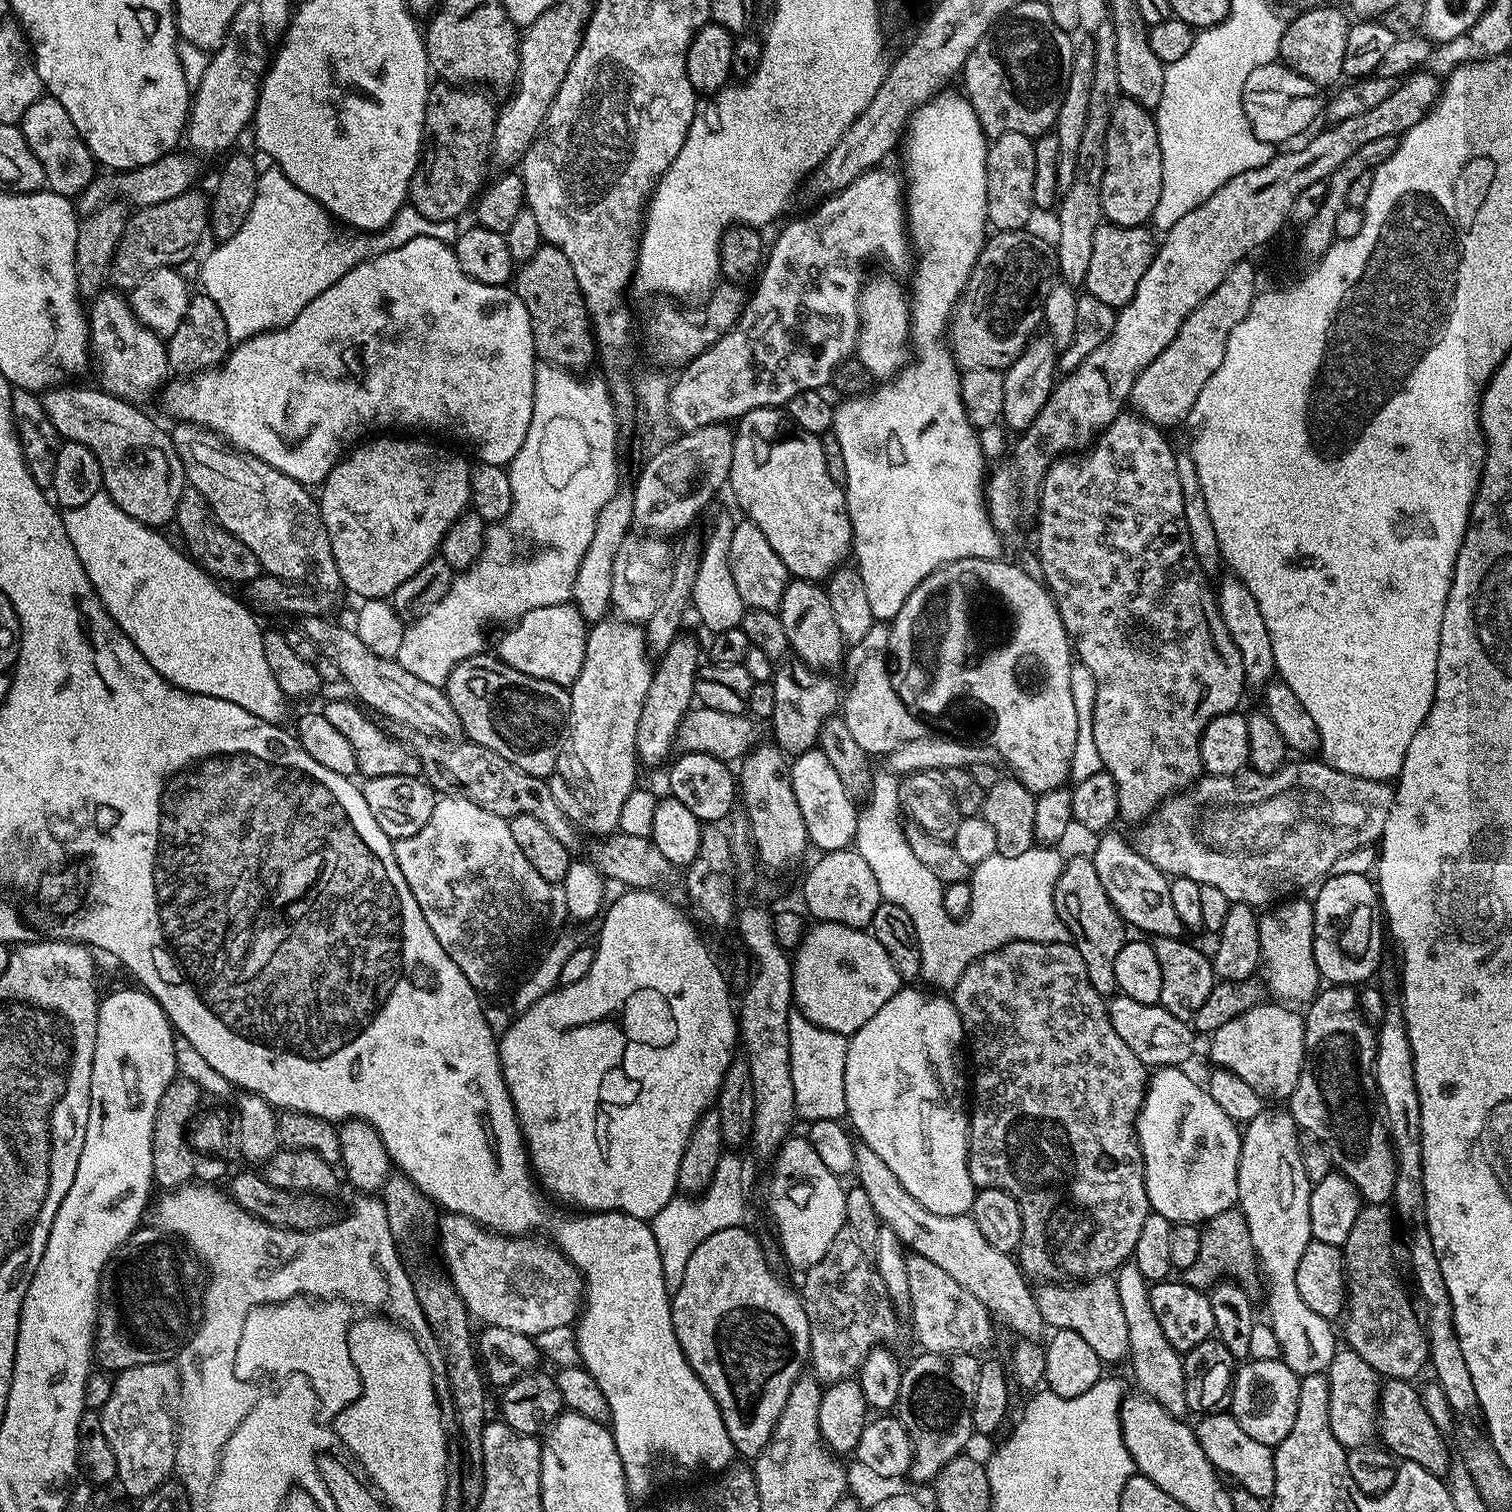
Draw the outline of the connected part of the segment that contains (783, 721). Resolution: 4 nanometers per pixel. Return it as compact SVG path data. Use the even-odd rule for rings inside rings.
M795 658L777 663L771 683L774 686L774 714L770 727L776 737L774 742L781 752L795 758L806 750L817 747L816 739L822 728L822 722L830 718L838 708L838 692L831 675L811 668Z

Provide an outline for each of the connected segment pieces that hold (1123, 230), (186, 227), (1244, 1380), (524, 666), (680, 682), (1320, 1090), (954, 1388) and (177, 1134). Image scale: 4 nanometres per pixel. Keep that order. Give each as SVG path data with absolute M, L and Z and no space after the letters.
M1101 222L1098 230L1094 230L1094 251L1090 254L1090 270L1086 270L1083 287L1087 295L1106 302L1106 306L1114 309L1125 308L1134 298L1134 290L1138 282L1142 282L1142 274L1150 266L1156 256L1157 237L1148 233L1147 227L1131 228Z
M189 190L178 198L170 198L170 202L135 209L128 217L112 259L111 283L117 289L131 290L154 274L154 270L180 266L188 256L187 248L194 247L200 231L209 227L209 203L207 195L199 196L196 190Z
M1249 1359L1241 1363L1236 1369L1236 1379L1232 1381L1232 1417L1257 1442L1269 1446L1281 1444L1286 1434L1290 1434L1298 1414L1300 1382L1301 1377L1296 1376L1281 1359L1270 1362Z
M569 602L530 610L505 628L508 629L500 640L500 652L498 651L499 659L505 664L514 670L522 670L522 674L530 674L546 682L570 686L576 681L586 658L589 625L575 604Z
M677 638L670 642L670 650L663 652L654 664L650 690L646 690L646 702L642 706L642 718L638 718L636 735L636 759L643 767L645 764L648 768L656 768L673 755L672 744L674 748L680 734L680 724L694 704L696 678L702 667L702 659L699 646L692 640L684 639Z
M1328 986L1316 993L1311 1003L1307 1005L1304 1013L1304 1065L1302 1066L1302 1074L1298 1078L1298 1086L1294 1086L1294 1094L1287 1101L1287 1111L1291 1112L1294 1122L1301 1133L1308 1133L1316 1140L1320 1140L1324 1144L1325 1149L1331 1160L1331 1167L1335 1171L1340 1172L1348 1181L1360 1191L1361 1201L1367 1202L1369 1205L1388 1204L1392 1199L1392 1190L1396 1181L1396 1155L1392 1152L1392 1141L1388 1138L1388 1127L1384 1125L1383 1115L1378 1112L1378 1093L1376 1091L1376 1038L1377 1033L1370 1025L1364 1021L1364 1016L1360 1013L1360 1004L1356 1001L1357 989L1352 986Z
M921 1351L919 1355L904 1368L894 1409L896 1419L902 1422L906 1434L912 1439L912 1464L907 1475L917 1485L927 1480L928 1483L935 1481L942 1466L961 1455L967 1449L964 1447L968 1439L973 1439L974 1386L978 1386L981 1365L972 1354L943 1356L937 1352Z
M177 1078L162 1094L162 1102L158 1106L158 1114L154 1118L154 1142L152 1143L152 1178L161 1189L182 1188L194 1177L193 1152L188 1145L188 1123L201 1111L202 1093L198 1086L190 1080Z

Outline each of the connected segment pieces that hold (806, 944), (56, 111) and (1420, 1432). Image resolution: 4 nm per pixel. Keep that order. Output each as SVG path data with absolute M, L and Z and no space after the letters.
M816 922L805 931L800 947L795 949L792 965L792 998L795 1007L814 1026L822 1026L831 1032L852 1037L894 994L900 991L902 981L894 962L886 955L886 950L872 937L871 931L862 928L851 928L834 922Z
M47 94L41 95L39 100L22 114L18 125L21 134L26 138L26 146L42 162L42 174L47 191L57 192L69 198L79 197L82 189L98 175L98 165L90 154L86 142L74 130L74 122L70 122L70 114L62 110L62 102Z
M1385 1379L1381 1383L1380 1403L1378 1405L1378 1440L1392 1456L1401 1461L1418 1462L1426 1470L1432 1471L1434 1475L1441 1478L1447 1477L1450 1459L1448 1460L1448 1448L1444 1445L1445 1433L1440 1432L1438 1426L1434 1426L1434 1418L1430 1418L1430 1414L1426 1414L1426 1408L1420 1398L1420 1391L1413 1381Z

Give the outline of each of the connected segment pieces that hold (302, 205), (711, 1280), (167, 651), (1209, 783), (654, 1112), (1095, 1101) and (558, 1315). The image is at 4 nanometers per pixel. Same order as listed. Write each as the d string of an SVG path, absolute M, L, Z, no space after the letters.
M275 166L259 173L256 197L250 208L249 216L242 224L242 228L229 240L221 240L217 247L200 264L200 284L203 295L209 296L216 303L218 310L222 310L222 318L226 320L226 330L229 341L239 342L249 340L251 336L257 336L260 332L271 332L274 328L284 328L322 290L329 288L342 274L346 274L354 265L361 264L363 260L369 260L371 256L386 254L390 250L398 250L398 246L406 246L406 242L414 242L414 238L438 238L443 244L451 245L458 235L458 224L454 220L431 220L411 206L401 208L381 232L369 234L356 232L347 240L339 236L332 229L333 217L310 194L298 190L286 174Z
M747 1227L727 1228L718 1230L718 1234L710 1234L694 1254L690 1254L690 1262L686 1262L686 1275L682 1278L682 1286L677 1292L671 1293L672 1321L674 1322L674 1334L682 1346L682 1350L688 1359L688 1365L698 1374L698 1378L710 1390L718 1410L722 1414L722 1422L726 1422L726 1434L730 1434L730 1442L737 1453L740 1452L749 1458L759 1456L760 1452L770 1442L774 1426L786 1406L786 1398L790 1398L790 1390L794 1382L799 1380L810 1360L810 1322L806 1318L804 1301L795 1291L784 1288L784 1284L772 1273L768 1260L764 1257L764 1248L756 1241L752 1232L747 1232Z
M103 490L96 492L94 498L90 498L90 502L82 502L82 506L67 509L63 513L63 517L66 534L70 534L70 542L74 542L74 550L78 554L94 590L99 594L100 601L110 614L110 618L114 618L116 625L129 636L134 642L134 646L138 646L138 650L142 650L142 658L146 658L146 662L150 662L150 666L154 666L154 670L158 670L158 674L162 674L162 678L166 678L171 684L187 692L234 702L234 706L242 706L242 710L250 710L250 714L271 724L283 725L285 723L284 715L288 712L289 701L286 699L284 691L278 686L278 682L274 682L274 674L270 674L270 666L266 662L266 650L264 649L264 632L262 627L260 628L259 622L255 620L257 617L254 615L253 609L247 603L239 604L230 593L223 592L220 589L223 587L218 583L216 577L205 572L191 556L181 551L179 547L176 549L163 536L165 534L163 531L148 528L142 522L130 518L130 514L126 514L126 510L119 508Z
M1296 758L1293 764L1291 762L1281 764L1280 768L1272 774L1262 774L1251 770L1238 772L1235 776L1204 774L1192 787L1185 788L1184 791L1176 793L1175 796L1168 797L1156 807L1156 811L1139 825L1140 833L1137 834L1136 840L1134 839L1134 847L1160 872L1169 877L1194 878L1194 882L1198 882L1200 885L1218 886L1218 890L1222 890L1222 894L1226 894L1226 898L1232 904L1272 906L1293 894L1299 893L1301 891L1299 888L1304 888L1307 884L1313 883L1312 885L1315 885L1317 882L1323 881L1331 873L1334 862L1338 862L1338 858L1342 858L1359 848L1375 845L1381 834L1384 833L1386 818L1390 818L1393 791L1391 783L1342 774L1342 770L1334 770L1320 758Z
M628 890L611 901L599 921L600 941L594 944L596 953L590 974L586 974L582 982L565 984L539 998L538 1002L513 1019L506 1034L498 1040L502 1074L518 1114L520 1129L524 1132L532 1171L541 1189L549 1197L557 1196L573 1204L576 1207L573 1209L585 1213L625 1212L639 1220L651 1221L658 1210L677 1195L678 1166L682 1166L686 1142L690 1142L690 1134L700 1117L715 1105L722 1078L738 1052L738 1016L723 967L719 963L716 965L711 950L704 945L699 930L688 921L687 914L660 895L664 894L656 890Z
M1015 940L1009 944L1003 944L1001 948L995 948L992 952L973 960L970 966L966 966L962 978L956 983L955 988L951 989L950 999L962 1018L967 1051L972 1051L972 1060L970 1056L970 1119L968 1122L968 1169L970 1170L970 1178L977 1189L1001 1188L1003 1192L1010 1194L1018 1202L1022 1214L1022 1238L1018 1249L1018 1263L1021 1272L1033 1281L1036 1279L1036 1282L1083 1282L1093 1276L1115 1273L1116 1269L1131 1257L1134 1246L1138 1242L1138 1234L1142 1231L1142 1225L1146 1222L1150 1211L1146 1198L1146 1182L1144 1181L1144 1159L1140 1153L1140 1144L1136 1141L1136 1119L1144 1101L1144 1090L1150 1072L1138 1058L1138 1054L1134 1054L1134 1050L1130 1050L1130 1046L1126 1046L1126 1042L1122 1042L1122 1038L1118 1038L1118 1034L1108 1017L1108 1006L1105 997L1100 996L1098 990L1094 990L1094 986L1090 986L1090 978L1086 974L1082 954L1078 954L1075 943L1072 942L1043 944L1042 942L1030 942L1029 940Z
M449 1212L439 1217L439 1232L440 1248L444 1251L443 1267L462 1302L468 1308L469 1317L477 1321L480 1319L481 1325L514 1330L518 1334L535 1338L542 1334L542 1330L554 1330L554 1326L567 1328L579 1317L584 1294L584 1282L580 1271L551 1243L543 1239L532 1240L536 1238L506 1236L493 1232L457 1212Z

